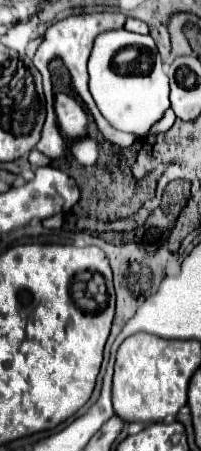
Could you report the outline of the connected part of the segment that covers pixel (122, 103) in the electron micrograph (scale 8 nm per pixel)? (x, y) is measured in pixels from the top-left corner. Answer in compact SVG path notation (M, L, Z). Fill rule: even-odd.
M125 29L101 33L93 45L89 59L89 91L101 111L101 115L119 131L135 133L137 137L145 137L149 127L157 123L163 113L169 109L169 77L163 73L163 63L157 53L155 41L151 35L129 33Z

